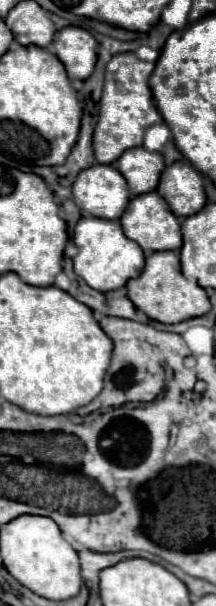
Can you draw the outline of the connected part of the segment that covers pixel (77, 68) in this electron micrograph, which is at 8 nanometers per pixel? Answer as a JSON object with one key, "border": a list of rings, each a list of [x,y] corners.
{"border":[[[64,27],[54,35],[52,45],[48,47],[66,67],[68,77],[74,79],[88,79],[96,65],[96,39],[80,27]]]}

